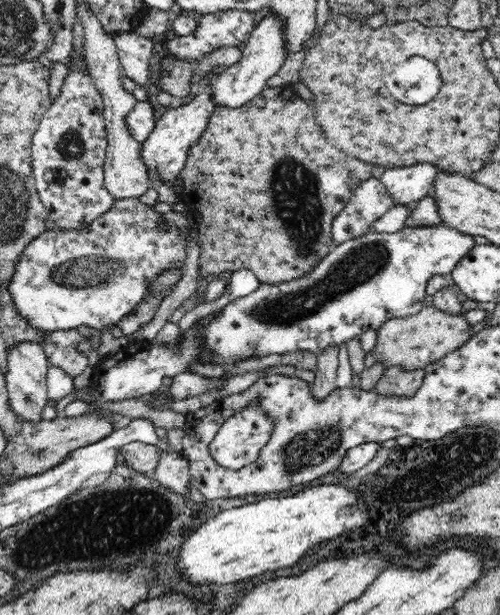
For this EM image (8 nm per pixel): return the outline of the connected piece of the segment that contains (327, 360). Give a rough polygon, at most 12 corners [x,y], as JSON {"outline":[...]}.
{"outline":[[340,348],[318,356],[314,402],[325,402],[337,389]]}

